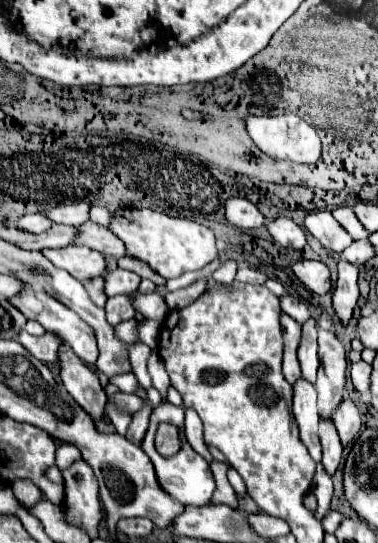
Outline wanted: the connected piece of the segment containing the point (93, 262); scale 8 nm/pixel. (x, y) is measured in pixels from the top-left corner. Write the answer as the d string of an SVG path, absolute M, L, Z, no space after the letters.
M69 245L63 249L43 249L41 251L55 267L65 269L79 281L89 277L99 277L105 273L105 257L95 249L85 245Z

